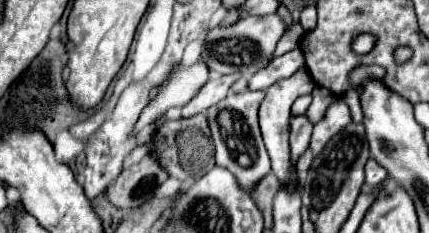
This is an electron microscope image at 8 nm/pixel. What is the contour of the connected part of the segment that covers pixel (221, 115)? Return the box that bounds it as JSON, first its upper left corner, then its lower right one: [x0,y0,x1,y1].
[206,90,270,194]

